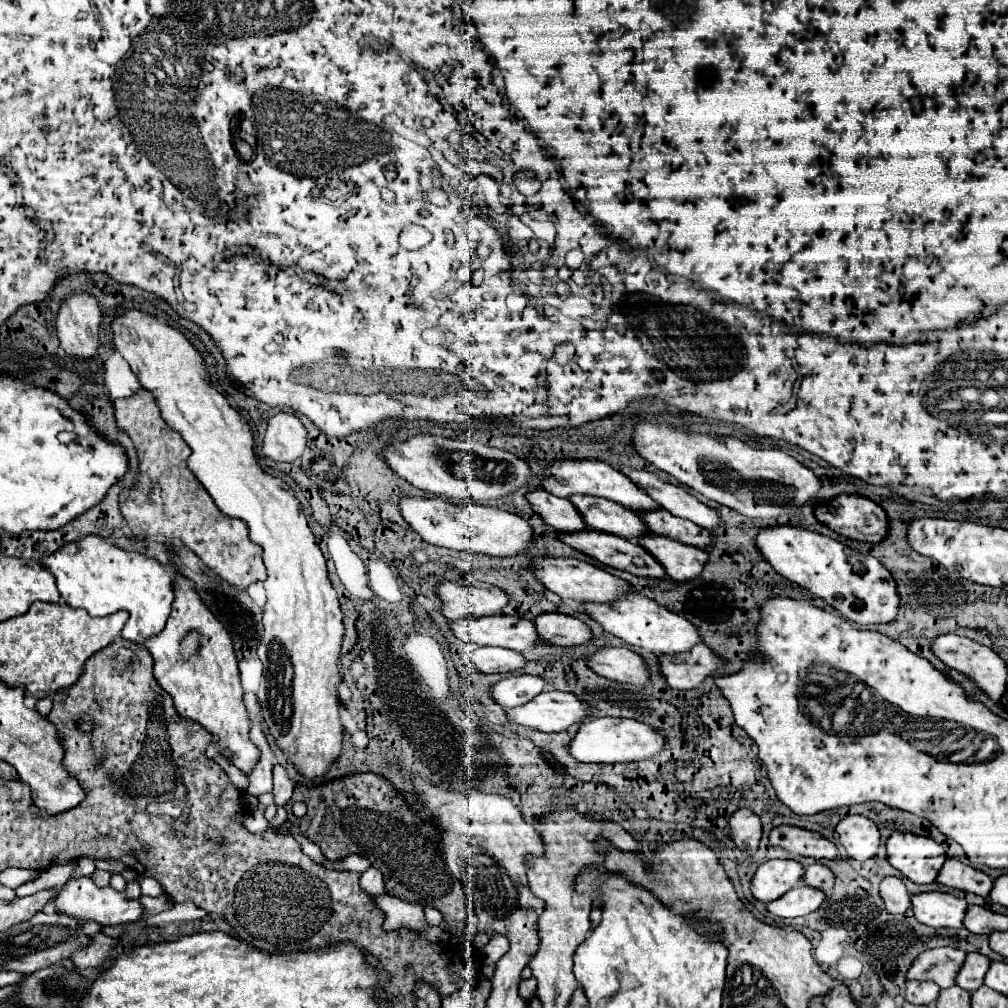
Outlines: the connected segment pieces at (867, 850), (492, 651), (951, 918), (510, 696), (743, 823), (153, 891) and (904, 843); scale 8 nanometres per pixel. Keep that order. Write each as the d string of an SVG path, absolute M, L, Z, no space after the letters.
M848 815L836 825L840 843L850 859L866 861L878 853L880 831L878 825L862 815Z
M478 647L474 653L464 655L462 663L472 671L482 673L514 673L526 665L526 659L510 649Z
M920 893L912 897L914 917L930 927L962 927L968 903L950 893Z
M512 675L498 681L492 689L492 697L504 709L520 707L544 691L550 683L538 675Z
M738 809L730 817L730 837L740 849L756 849L760 835L762 835L762 825L760 817L750 811L750 809Z
M140 877L140 889L142 889L142 895L150 895L150 897L162 895L160 883L156 879L152 879L152 877Z
M892 833L886 851L890 865L914 883L934 883L948 859L944 847L932 837L912 833Z

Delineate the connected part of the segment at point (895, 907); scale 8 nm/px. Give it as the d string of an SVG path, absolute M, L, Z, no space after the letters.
M886 877L880 883L880 897L884 899L884 905L890 913L906 913L910 909L910 895L906 891L906 885L898 877Z

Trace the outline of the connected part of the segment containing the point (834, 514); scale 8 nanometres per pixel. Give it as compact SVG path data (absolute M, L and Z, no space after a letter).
M838 495L816 509L816 519L846 539L868 543L884 541L890 529L886 511L862 495Z

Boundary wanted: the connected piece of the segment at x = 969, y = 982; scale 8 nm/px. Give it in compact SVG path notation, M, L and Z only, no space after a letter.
M968 953L960 973L958 973L958 985L966 991L976 991L984 985L984 977L990 969L990 959L980 953Z

